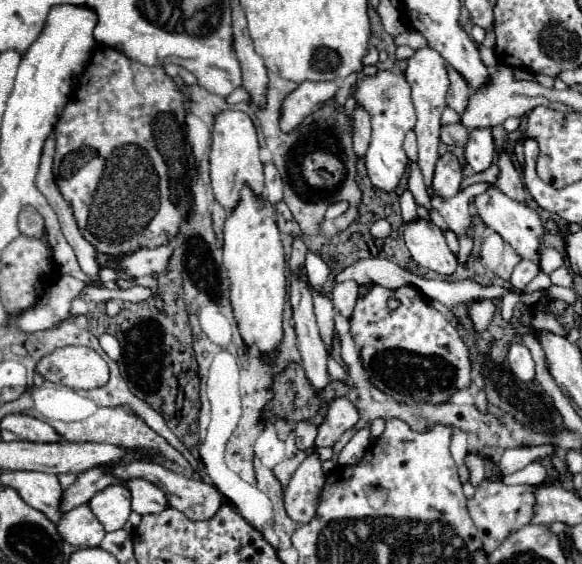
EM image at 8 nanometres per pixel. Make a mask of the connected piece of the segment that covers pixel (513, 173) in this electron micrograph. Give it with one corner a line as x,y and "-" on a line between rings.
501,151
499,159
497,159
497,167
499,167
499,177
495,181
495,185
511,199
517,199
521,203
525,203
525,187
521,183
521,175
513,165
513,159
509,155
509,151

